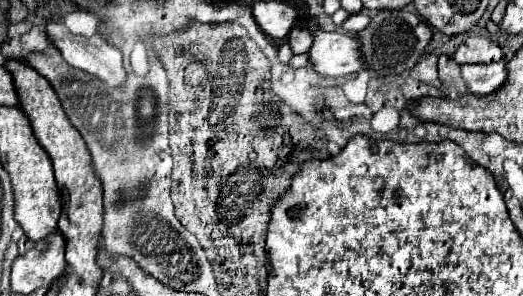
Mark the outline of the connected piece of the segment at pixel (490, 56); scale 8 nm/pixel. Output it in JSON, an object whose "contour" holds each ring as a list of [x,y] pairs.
{"contour":[[[471,35],[467,37],[465,43],[457,47],[453,59],[457,63],[493,63],[493,61],[501,61],[503,53],[501,47],[493,43],[489,37]]]}

